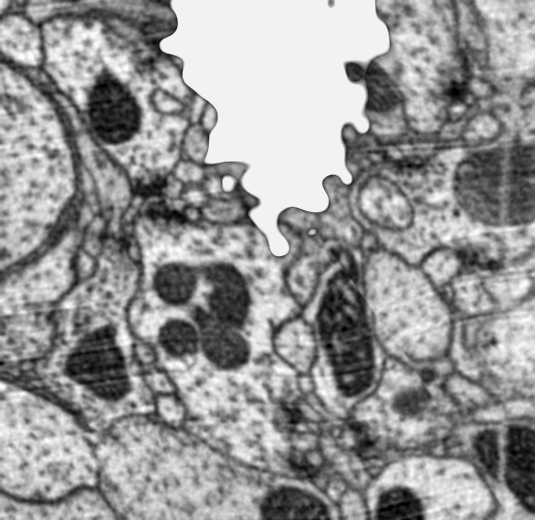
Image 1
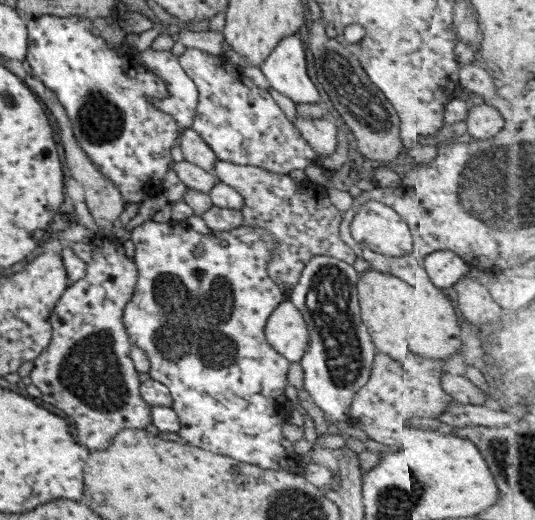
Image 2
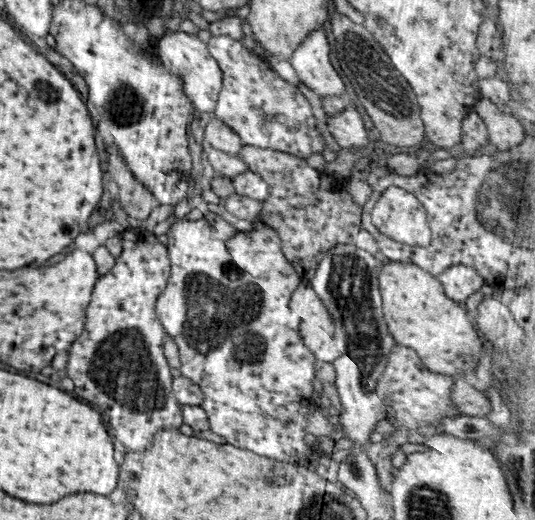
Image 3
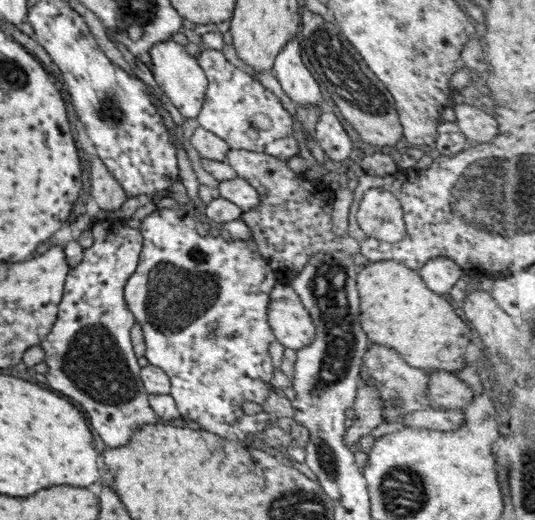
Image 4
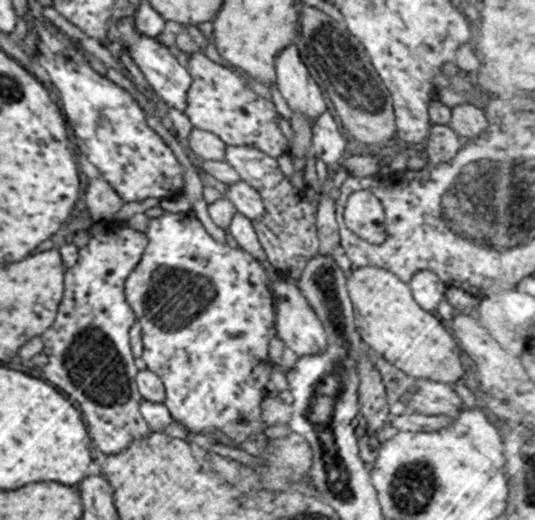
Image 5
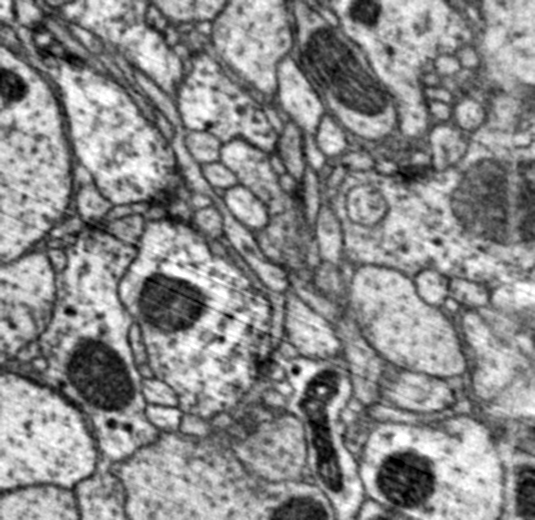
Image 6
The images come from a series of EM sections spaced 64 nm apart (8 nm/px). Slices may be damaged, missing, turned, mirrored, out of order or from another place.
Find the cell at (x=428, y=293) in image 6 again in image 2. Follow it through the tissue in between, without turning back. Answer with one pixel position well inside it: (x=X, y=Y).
(x=443, y=269)

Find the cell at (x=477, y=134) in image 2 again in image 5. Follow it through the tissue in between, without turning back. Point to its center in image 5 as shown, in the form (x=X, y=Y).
(x=468, y=120)

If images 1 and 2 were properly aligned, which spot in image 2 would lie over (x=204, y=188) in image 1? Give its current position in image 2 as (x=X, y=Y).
(x=207, y=193)

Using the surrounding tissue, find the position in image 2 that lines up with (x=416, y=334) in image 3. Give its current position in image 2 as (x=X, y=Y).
(x=396, y=345)

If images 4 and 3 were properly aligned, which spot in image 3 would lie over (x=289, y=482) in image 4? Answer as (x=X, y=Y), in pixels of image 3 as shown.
(x=319, y=494)

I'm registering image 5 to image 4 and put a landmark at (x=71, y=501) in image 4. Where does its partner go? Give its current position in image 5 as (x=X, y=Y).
(x=62, y=497)

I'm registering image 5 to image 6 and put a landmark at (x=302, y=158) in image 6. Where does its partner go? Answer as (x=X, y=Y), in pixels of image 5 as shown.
(x=304, y=161)

